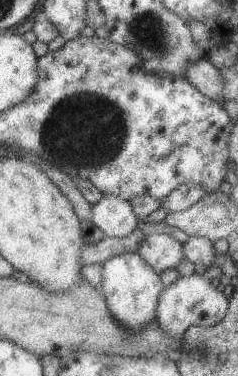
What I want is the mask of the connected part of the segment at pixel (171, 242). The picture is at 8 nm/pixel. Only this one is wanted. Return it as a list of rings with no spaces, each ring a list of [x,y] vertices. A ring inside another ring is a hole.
[[[144,234],[136,246],[136,254],[144,258],[158,274],[166,268],[178,268],[182,264],[180,242],[168,234]]]

